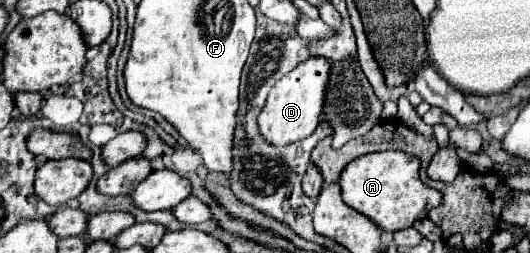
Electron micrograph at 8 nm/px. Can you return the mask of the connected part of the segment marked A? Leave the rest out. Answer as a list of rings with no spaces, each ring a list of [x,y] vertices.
[[[380,151],[358,157],[340,175],[340,187],[346,205],[392,233],[410,227],[416,219],[424,219],[430,209],[442,203],[442,193],[422,183],[420,159],[402,151]]]

